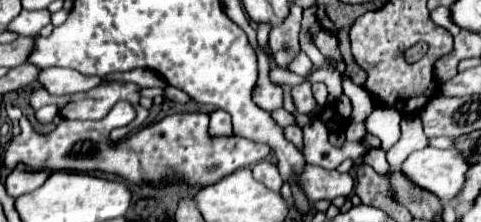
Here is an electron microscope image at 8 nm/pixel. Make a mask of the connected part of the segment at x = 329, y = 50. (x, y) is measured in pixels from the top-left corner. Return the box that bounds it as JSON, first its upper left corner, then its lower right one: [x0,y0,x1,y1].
[317,31,341,61]

